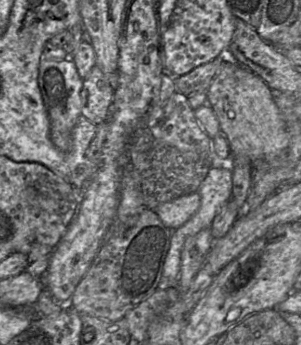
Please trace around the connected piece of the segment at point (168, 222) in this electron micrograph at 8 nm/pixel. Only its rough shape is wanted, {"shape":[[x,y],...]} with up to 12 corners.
{"shape":[[194,192],[160,204],[155,212],[176,230],[193,217],[201,196]]}

